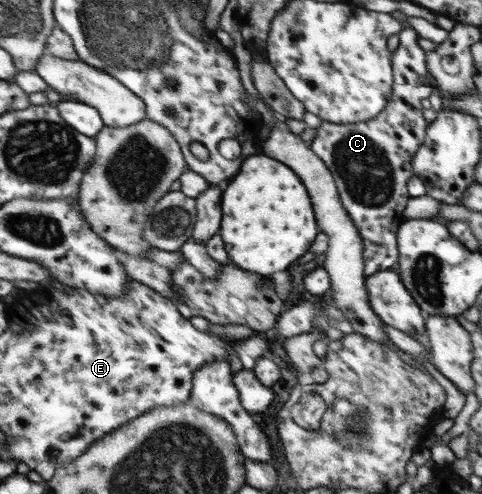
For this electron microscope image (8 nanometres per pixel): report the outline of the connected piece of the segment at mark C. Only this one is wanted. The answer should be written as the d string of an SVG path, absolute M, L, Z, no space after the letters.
M412 28L401 29L398 33L398 46L393 53L393 95L382 112L378 112L372 120L363 123L332 124L329 121L321 121L309 147L314 154L325 163L329 173L340 191L340 204L357 226L364 246L364 261L366 274L374 274L378 271L394 269L397 257L397 242L395 233L404 220L404 209L409 202L408 181L414 176L412 172L413 157L417 149L425 141L425 133L428 122L423 117L423 108L420 106L422 99L430 97L438 92L438 84L431 77L426 67L425 52L418 46L416 40L419 35Z

